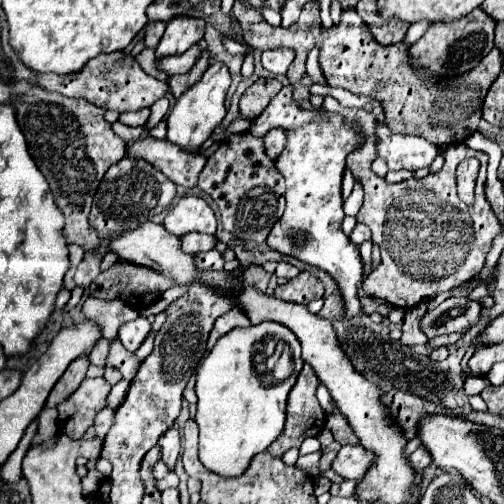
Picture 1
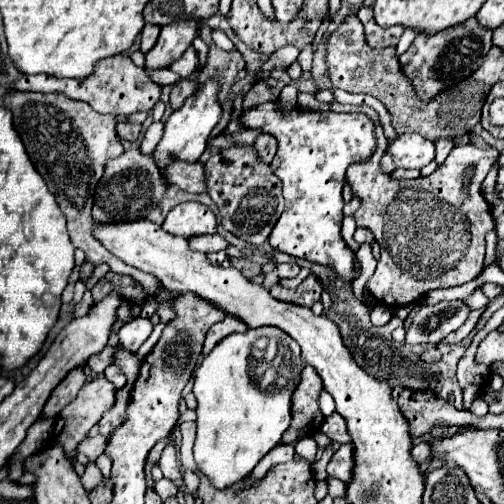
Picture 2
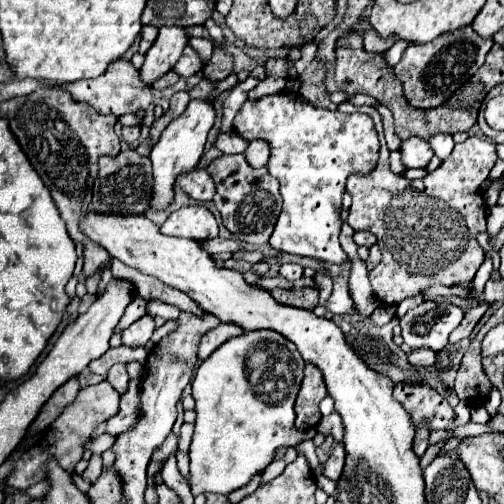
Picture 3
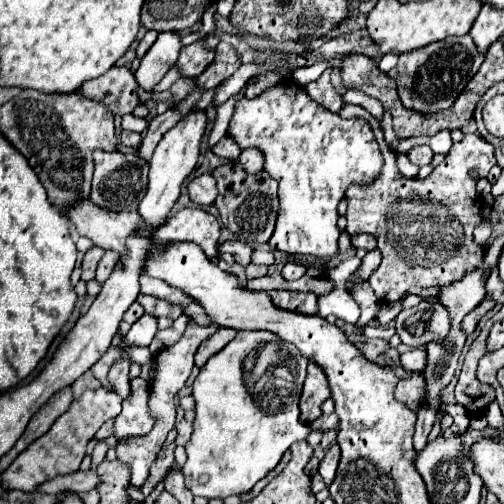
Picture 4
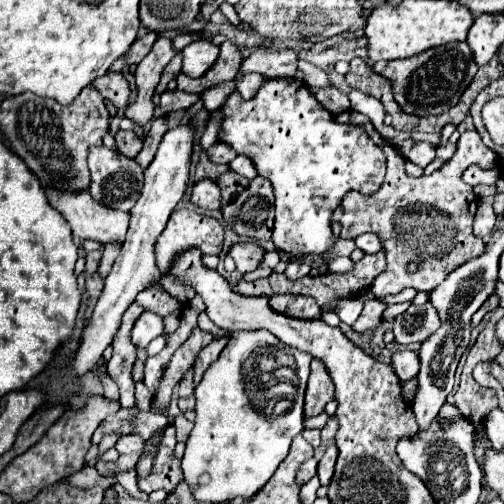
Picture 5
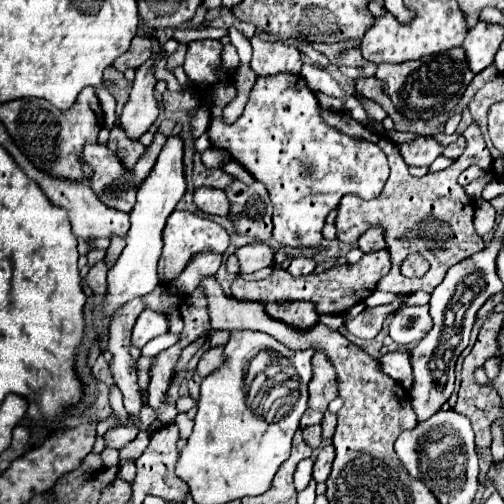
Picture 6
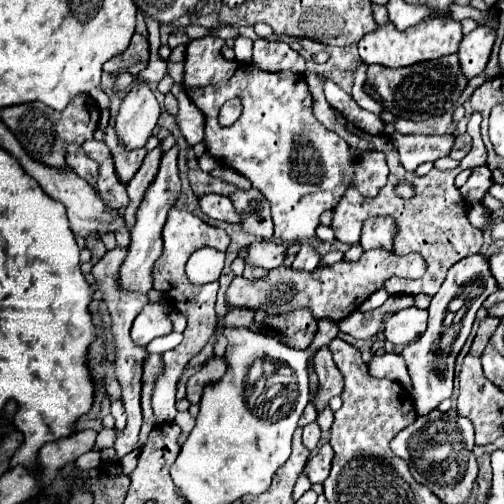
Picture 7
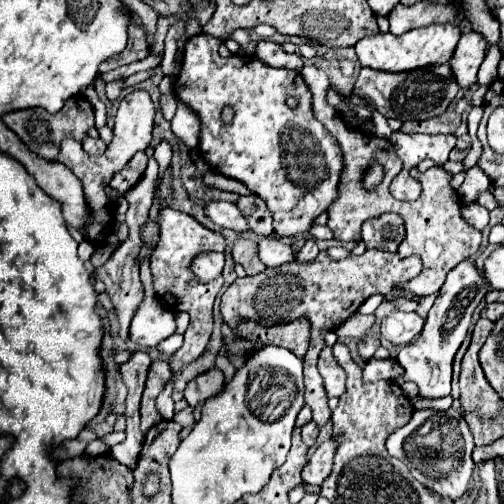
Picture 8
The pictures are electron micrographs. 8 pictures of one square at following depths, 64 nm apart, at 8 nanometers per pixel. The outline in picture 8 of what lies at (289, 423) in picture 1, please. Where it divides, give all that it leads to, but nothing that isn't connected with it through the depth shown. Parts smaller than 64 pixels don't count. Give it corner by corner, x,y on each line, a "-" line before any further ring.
324,348
320,352
320,358
318,358
318,372
324,380
324,386
326,386
326,392
328,392
328,398
336,396
340,398
344,392
346,392
346,372
338,366
334,354
332,354
332,348

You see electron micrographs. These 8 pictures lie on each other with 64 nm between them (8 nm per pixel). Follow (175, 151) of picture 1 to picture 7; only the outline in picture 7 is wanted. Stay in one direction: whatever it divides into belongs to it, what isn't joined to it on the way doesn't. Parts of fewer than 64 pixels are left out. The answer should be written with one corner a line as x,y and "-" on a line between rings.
206,194
200,198
200,208
212,220
220,220
220,222
228,222
228,224
240,224
240,214
236,214
230,198
226,198
226,196

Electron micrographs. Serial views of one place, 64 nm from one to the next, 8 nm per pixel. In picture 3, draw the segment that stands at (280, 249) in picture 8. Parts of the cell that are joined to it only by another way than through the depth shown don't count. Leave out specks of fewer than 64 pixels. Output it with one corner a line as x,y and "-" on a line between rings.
212,238
208,242
202,242
202,248
208,254
220,254
220,252
244,252
238,240
222,240
222,238

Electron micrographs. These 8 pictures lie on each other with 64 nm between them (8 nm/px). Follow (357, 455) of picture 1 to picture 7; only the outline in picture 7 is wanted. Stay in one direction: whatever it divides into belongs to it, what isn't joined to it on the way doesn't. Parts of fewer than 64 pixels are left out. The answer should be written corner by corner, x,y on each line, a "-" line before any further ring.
324,444
314,458
310,458
310,462
306,464
306,476
312,484
322,484
328,474
330,474
330,464
332,464
332,446
330,444

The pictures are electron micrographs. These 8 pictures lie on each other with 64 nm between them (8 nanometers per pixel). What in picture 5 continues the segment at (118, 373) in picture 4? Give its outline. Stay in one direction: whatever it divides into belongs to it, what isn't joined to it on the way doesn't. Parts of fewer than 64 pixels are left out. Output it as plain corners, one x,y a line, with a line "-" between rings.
132,304
124,318
122,324
112,340
112,358
108,362
108,376
118,384
120,388
120,406
122,408
134,408
134,380
132,380
132,366
136,362
136,346
130,342
130,330
138,316
144,310
138,304

